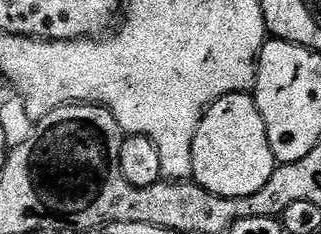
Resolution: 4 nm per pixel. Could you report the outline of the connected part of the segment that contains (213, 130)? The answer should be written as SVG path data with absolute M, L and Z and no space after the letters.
M235 92L210 105L204 111L198 134L194 134L192 157L191 179L200 187L231 200L258 194L270 182L270 174L274 174L278 165L274 150L270 150L270 138L266 138L266 122L262 122L255 95Z

